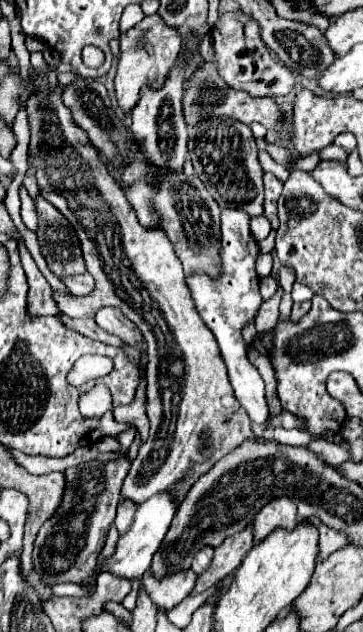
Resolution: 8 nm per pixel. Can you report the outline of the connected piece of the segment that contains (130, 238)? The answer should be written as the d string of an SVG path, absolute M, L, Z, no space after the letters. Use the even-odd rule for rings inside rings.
M33 76L37 94L31 94L27 100L27 116L31 126L31 154L33 166L37 168L37 182L41 186L41 196L49 200L75 228L77 238L81 242L83 260L87 272L95 278L95 288L89 296L65 296L53 290L53 300L57 302L59 310L73 318L89 318L93 308L101 306L115 306L141 330L147 342L147 416L151 422L151 432L145 444L139 446L139 454L131 464L131 470L123 482L121 496L131 500L133 504L143 504L151 496L159 492L173 492L175 504L179 506L189 488L197 482L201 474L205 474L215 460L223 458L245 440L255 438L251 432L251 420L243 406L237 402L233 388L229 384L225 362L221 360L217 340L213 332L201 320L195 302L191 298L189 286L185 281L185 274L181 262L173 252L173 244L165 232L145 232L141 228L137 216L133 216L133 208L125 200L125 192L121 192L119 184L113 184L109 170L97 160L97 150L89 144L89 138L81 128L75 128L69 108L61 104L61 86L49 90L47 82L41 76ZM203 434L209 434L207 440L201 440Z

